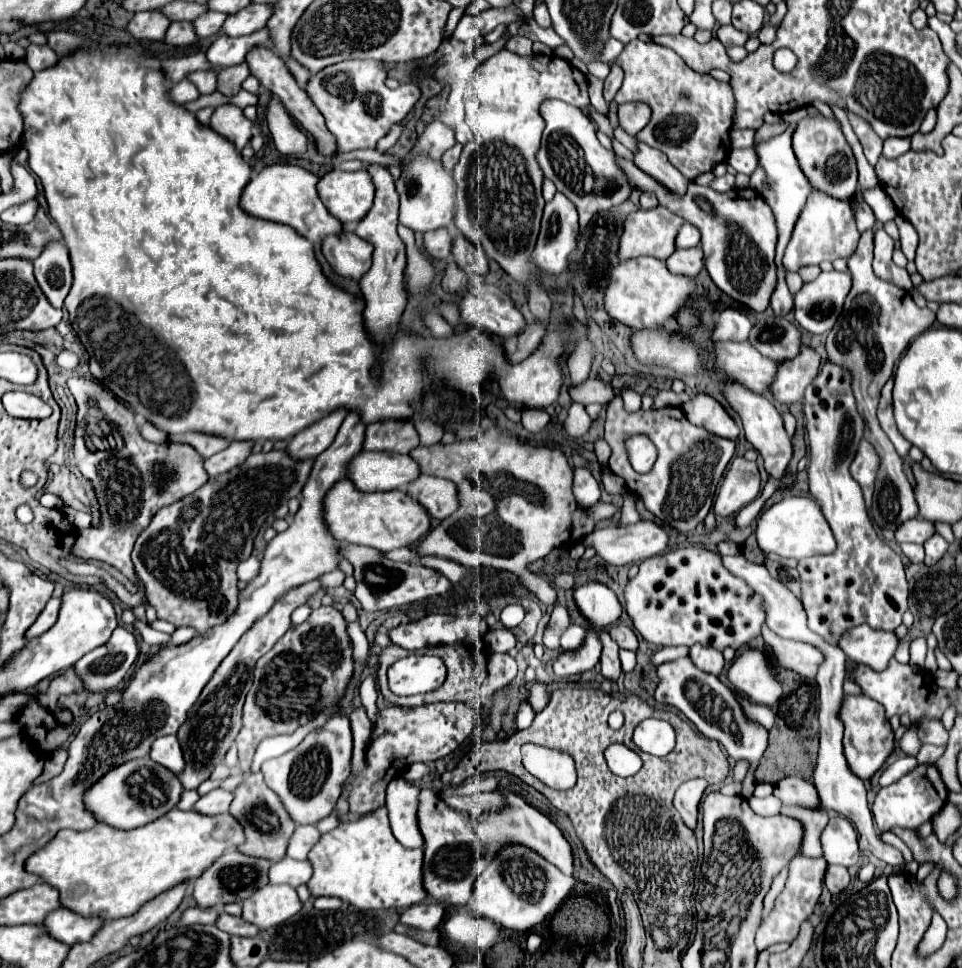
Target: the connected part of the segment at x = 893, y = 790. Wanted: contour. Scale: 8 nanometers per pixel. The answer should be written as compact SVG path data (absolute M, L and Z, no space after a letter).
M928 764L928 766L916 766L912 772L902 776L898 782L894 782L886 788L880 788L880 792L876 794L876 800L872 804L872 814L874 814L876 826L882 832L886 832L894 826L918 828L924 822L928 822L934 814L938 814L942 810L944 802L946 802L946 786L944 786L938 770L932 764Z

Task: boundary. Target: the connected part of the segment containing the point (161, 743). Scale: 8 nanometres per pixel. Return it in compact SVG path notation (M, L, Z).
M172 734L162 736L162 738L158 738L158 740L152 742L150 758L154 762L162 764L164 768L172 770L172 772L182 770L182 766L184 766L184 758L182 758L182 750L180 750L178 738L172 736Z

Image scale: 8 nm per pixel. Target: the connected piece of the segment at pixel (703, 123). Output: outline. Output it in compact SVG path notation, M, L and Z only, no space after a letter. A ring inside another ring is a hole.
M634 40L624 46L622 54L616 58L616 64L624 70L624 82L622 88L616 94L616 102L634 102L640 100L650 106L652 118L646 124L646 128L636 134L636 138L652 148L658 148L668 156L668 160L686 176L696 178L704 172L710 172L716 164L720 164L730 154L730 126L732 126L732 114L734 114L734 96L732 88L726 82L718 82L708 74L698 74L692 68L682 62L682 58L662 46L652 46L652 42Z

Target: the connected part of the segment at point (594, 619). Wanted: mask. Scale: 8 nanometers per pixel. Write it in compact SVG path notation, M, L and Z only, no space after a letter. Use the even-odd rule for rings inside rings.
M602 582L582 584L574 592L574 600L576 600L580 612L592 622L592 626L596 630L602 630L604 626L614 624L622 614L622 606L620 606L616 594Z

